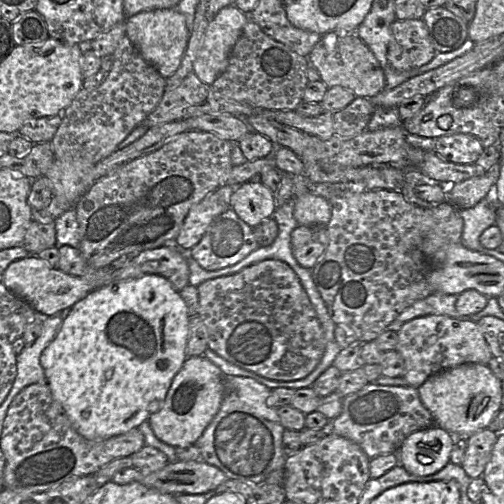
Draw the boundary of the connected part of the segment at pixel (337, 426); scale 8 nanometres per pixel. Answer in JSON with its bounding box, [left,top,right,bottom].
[331,383,434,458]

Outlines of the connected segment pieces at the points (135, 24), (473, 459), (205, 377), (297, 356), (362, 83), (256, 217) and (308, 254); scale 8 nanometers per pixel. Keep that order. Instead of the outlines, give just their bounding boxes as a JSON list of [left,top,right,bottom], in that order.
[[125,8,190,79],[461,429,498,478],[147,355,224,448],[197,260,325,381],[307,32,386,98],[231,178,276,227],[291,226,328,270]]

